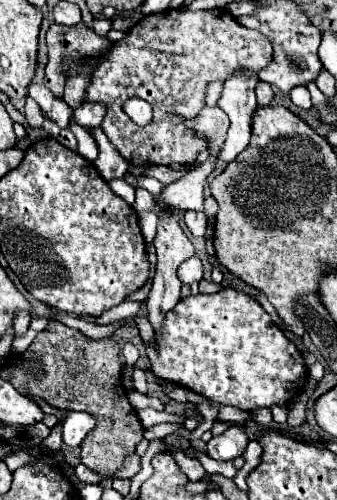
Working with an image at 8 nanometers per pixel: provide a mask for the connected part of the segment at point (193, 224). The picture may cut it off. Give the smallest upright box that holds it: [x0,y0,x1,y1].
[184,210,206,236]

